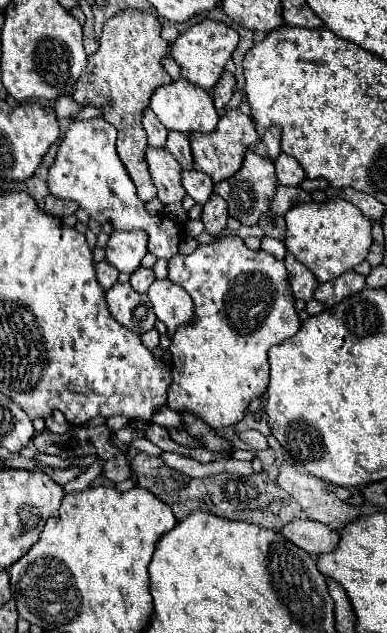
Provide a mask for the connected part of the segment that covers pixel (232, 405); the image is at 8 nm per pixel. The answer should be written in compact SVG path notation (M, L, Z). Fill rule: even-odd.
M221 236L211 244L199 244L189 256L173 256L169 260L169 280L183 286L195 304L195 316L177 328L169 346L173 360L169 408L193 412L213 428L233 426L243 418L249 402L267 390L269 348L291 338L301 326L295 312L295 300L289 292L285 264L265 250L249 250L239 236Z

